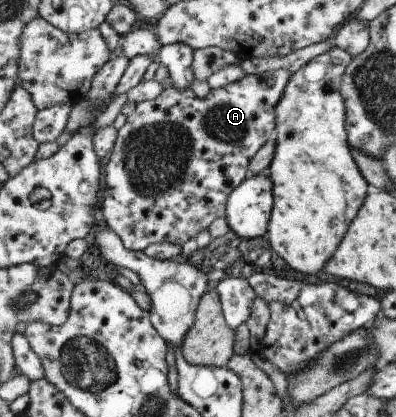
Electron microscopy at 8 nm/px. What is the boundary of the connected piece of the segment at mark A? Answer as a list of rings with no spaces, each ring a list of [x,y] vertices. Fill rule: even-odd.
[[[276,69],[265,71],[259,75],[248,74],[240,81],[230,83],[224,87],[213,89],[207,98],[199,98],[192,89],[179,89],[175,86],[165,87],[161,96],[153,100],[143,101],[136,105],[134,111],[127,117],[126,123],[118,130],[118,139],[110,155],[110,161],[106,165],[105,186],[103,187],[102,212],[106,224],[115,231],[124,245],[132,251],[142,251],[160,242],[179,243],[184,245],[187,241],[197,239],[199,234],[210,226],[218,218],[226,216],[228,200],[232,197],[236,188],[249,177],[248,166],[252,158],[269,142],[276,134],[276,108],[284,97],[292,74],[289,70]]]

